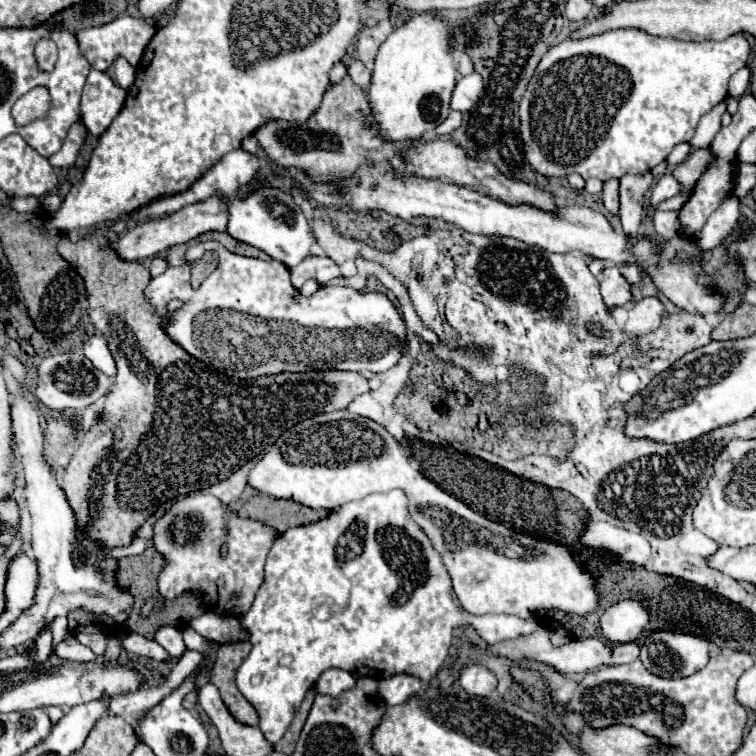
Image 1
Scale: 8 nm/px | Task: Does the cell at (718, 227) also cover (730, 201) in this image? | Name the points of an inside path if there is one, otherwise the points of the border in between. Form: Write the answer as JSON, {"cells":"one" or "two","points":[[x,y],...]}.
{"cells":"one","points":[[726,216]]}

